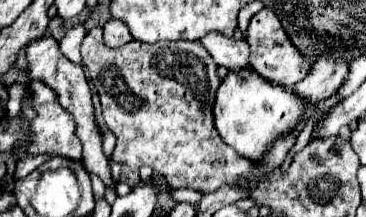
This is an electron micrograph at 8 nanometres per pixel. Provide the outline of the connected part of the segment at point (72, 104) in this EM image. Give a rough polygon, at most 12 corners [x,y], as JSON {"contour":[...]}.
{"contour":[[51,35],[27,45],[27,75],[77,123],[83,165],[115,189],[83,67]]}

